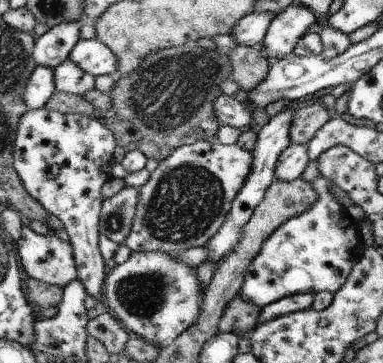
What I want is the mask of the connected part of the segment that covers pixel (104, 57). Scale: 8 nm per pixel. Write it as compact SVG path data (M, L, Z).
M81 38L68 55L68 59L95 77L118 71L118 61L114 53L95 38L90 40Z

